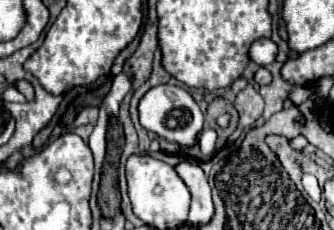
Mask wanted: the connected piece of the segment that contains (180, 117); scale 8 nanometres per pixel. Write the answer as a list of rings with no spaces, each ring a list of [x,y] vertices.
[[[157,85],[151,87],[139,101],[139,121],[141,125],[155,133],[157,137],[163,137],[167,141],[179,143],[179,145],[193,145],[197,141],[197,135],[203,129],[203,113],[199,109],[199,105],[195,103],[195,99],[177,85]]]

